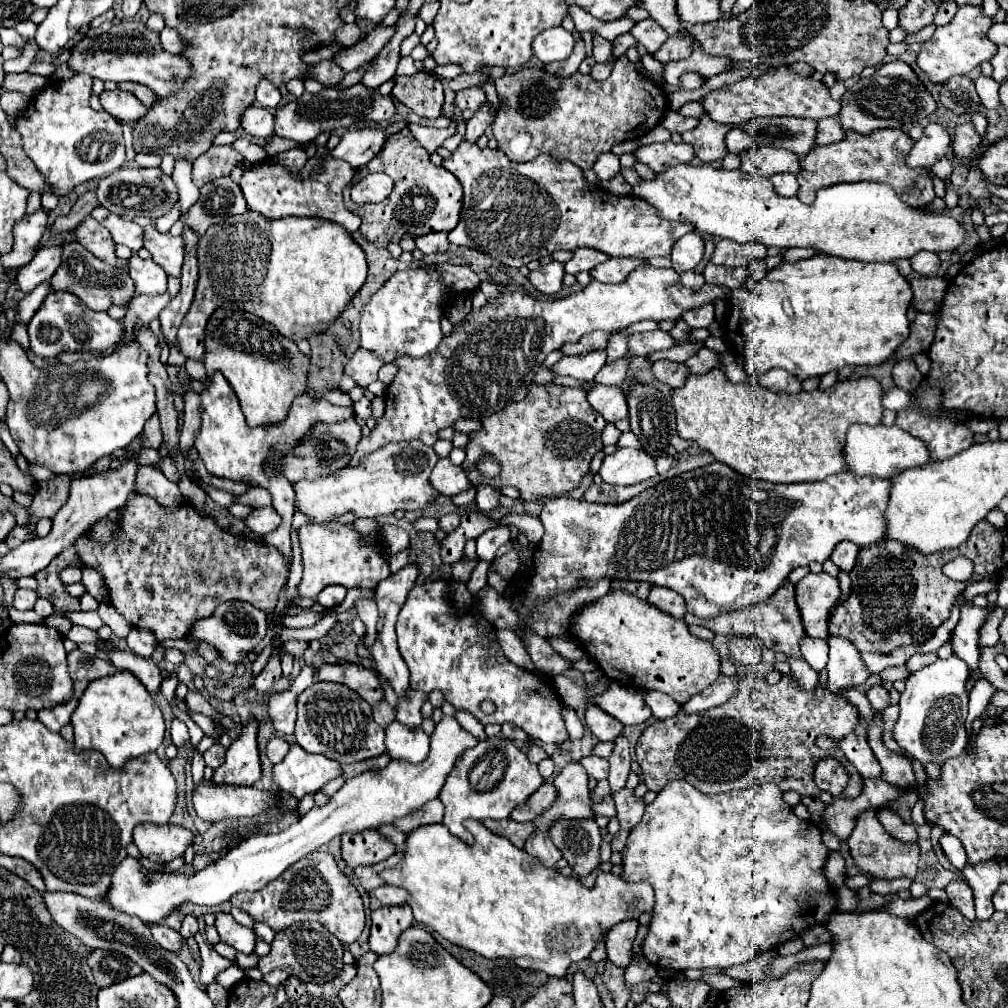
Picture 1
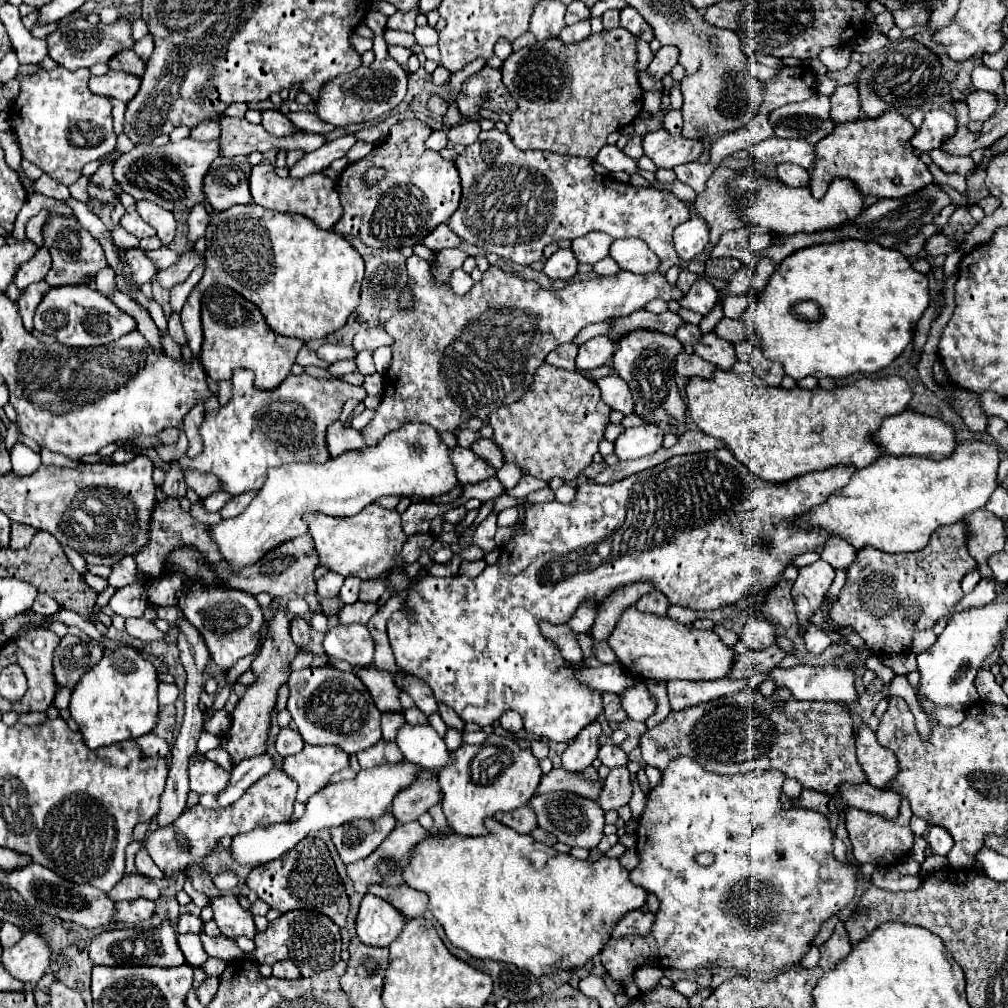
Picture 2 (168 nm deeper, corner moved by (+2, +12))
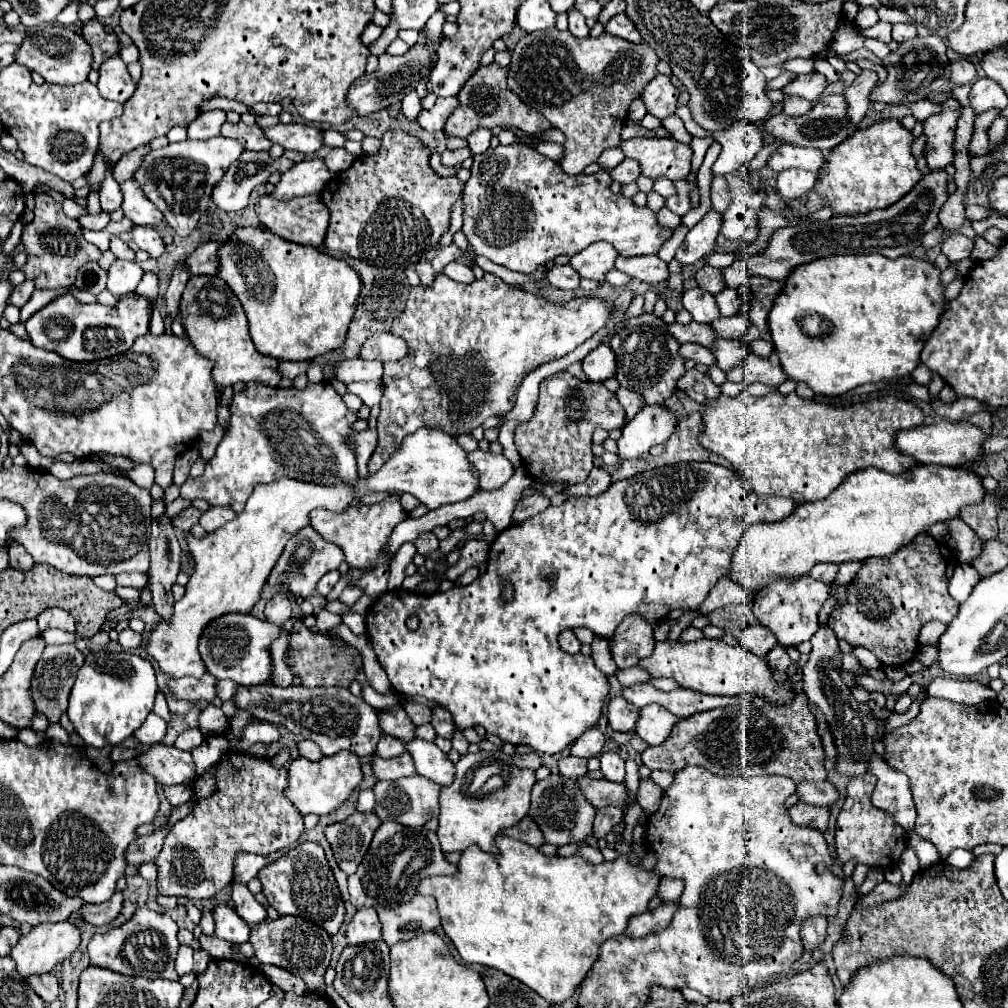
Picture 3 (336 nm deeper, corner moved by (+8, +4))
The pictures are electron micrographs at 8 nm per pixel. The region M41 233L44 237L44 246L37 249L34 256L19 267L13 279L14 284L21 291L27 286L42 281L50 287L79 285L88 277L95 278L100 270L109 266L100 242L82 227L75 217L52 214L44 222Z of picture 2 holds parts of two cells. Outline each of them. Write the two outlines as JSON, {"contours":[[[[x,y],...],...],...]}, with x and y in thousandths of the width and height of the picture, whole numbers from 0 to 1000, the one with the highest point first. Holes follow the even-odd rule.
{"contours":[[[[52,212],[44,220],[41,231],[44,235],[43,246],[48,247],[52,257],[51,266],[44,276],[50,285],[78,283],[87,275],[94,276],[99,268],[108,264],[99,240],[74,215]]],[[[43,245],[39,248],[37,247],[34,254],[17,268],[15,276],[13,277],[14,282],[16,282],[21,289],[24,289],[27,284],[44,279],[46,272],[48,272],[51,266],[51,261],[52,257],[48,247]]]]}

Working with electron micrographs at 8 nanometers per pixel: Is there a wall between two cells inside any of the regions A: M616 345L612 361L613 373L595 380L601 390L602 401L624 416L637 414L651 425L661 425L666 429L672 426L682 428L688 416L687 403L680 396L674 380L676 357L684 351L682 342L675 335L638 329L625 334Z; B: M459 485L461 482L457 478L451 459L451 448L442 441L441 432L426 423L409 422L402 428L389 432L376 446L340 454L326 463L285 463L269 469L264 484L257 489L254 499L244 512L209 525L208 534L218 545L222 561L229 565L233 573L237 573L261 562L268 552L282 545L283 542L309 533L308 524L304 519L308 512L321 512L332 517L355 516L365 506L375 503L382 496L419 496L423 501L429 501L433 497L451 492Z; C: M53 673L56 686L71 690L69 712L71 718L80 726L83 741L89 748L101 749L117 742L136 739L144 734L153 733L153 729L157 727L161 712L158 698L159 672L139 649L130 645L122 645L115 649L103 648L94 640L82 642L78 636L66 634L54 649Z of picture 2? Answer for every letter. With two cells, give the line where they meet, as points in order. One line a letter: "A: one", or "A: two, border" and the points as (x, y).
A: two, border (613, 373), (621, 377), (629, 387), (634, 401), (635, 413)
B: one
C: two, border (103, 648), (100, 659), (71, 690)

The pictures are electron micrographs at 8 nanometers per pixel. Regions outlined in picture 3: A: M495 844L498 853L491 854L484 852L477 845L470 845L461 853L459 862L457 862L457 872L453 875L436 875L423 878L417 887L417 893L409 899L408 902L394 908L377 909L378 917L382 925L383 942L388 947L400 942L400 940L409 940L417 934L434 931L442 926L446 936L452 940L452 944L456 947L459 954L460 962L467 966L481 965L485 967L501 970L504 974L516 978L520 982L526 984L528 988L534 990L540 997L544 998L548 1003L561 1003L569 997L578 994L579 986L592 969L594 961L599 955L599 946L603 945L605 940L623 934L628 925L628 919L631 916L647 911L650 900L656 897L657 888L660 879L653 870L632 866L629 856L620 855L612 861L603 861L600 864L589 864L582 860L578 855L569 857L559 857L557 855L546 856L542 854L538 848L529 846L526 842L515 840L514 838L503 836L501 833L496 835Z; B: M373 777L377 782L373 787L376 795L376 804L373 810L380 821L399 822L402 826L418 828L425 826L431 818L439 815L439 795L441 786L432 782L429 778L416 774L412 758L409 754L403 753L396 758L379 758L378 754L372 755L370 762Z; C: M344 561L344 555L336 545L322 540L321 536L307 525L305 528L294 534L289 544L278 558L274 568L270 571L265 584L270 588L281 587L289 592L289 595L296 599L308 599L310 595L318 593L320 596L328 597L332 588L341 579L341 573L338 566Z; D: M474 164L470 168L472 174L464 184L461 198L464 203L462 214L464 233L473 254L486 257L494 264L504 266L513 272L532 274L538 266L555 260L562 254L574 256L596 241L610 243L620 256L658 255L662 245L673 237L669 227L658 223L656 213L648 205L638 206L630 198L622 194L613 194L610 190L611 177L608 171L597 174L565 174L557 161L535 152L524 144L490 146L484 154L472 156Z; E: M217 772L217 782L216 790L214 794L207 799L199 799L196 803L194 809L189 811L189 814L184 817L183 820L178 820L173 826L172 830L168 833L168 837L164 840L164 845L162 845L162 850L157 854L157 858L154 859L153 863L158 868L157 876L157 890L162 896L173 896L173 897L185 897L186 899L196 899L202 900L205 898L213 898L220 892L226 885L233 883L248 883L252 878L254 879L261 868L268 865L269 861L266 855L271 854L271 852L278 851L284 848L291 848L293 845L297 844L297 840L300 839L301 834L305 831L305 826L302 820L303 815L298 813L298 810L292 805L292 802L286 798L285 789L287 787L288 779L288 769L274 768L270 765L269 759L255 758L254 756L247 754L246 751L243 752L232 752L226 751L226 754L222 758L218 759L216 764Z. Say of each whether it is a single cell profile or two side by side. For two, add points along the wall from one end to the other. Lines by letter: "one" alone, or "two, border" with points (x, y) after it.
A: two, border (417, 894), (427, 894), (435, 900), (441, 925)
B: two, border (415, 774), (396, 778), (377, 781)
C: two, border (337, 569), (331, 569), (316, 583), (315, 592)
D: one
E: two, border (265, 856), (263, 854), (239, 852), (232, 861), (232, 881)

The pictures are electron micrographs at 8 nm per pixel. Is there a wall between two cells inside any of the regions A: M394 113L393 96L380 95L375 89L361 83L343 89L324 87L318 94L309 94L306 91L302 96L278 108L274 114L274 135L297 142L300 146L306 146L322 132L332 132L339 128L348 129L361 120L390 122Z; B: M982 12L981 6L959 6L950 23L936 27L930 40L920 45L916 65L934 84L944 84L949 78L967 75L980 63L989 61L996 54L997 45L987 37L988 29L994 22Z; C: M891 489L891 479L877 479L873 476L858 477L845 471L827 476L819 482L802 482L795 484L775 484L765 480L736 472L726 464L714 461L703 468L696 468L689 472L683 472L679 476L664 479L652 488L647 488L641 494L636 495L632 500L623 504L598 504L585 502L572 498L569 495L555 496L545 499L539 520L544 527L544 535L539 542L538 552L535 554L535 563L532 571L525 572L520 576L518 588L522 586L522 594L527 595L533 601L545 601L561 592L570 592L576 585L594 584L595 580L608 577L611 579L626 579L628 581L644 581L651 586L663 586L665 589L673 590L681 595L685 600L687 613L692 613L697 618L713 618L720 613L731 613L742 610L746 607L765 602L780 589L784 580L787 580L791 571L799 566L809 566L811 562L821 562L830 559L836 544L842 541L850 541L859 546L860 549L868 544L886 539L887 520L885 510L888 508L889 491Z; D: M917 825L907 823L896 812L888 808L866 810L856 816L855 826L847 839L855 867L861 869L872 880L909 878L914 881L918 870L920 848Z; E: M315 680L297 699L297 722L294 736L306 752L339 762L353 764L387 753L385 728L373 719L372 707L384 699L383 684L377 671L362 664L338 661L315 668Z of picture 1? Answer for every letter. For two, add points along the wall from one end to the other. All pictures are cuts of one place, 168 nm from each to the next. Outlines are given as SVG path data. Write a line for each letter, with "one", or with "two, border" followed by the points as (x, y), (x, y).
A: one
B: one
C: one
D: two, border (877, 811), (876, 816), (881, 825), (893, 837), (902, 841), (916, 843)
E: two, border (315, 681), (325, 680), (343, 683), (353, 689), (371, 707)

